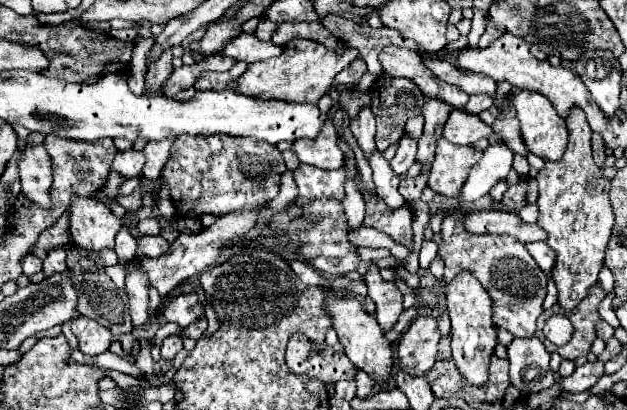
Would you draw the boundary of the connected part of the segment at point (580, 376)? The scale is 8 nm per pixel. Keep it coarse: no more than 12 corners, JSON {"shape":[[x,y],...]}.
{"shape":[[587,362],[571,376],[559,378],[565,392],[577,394],[595,386],[603,362]]}

